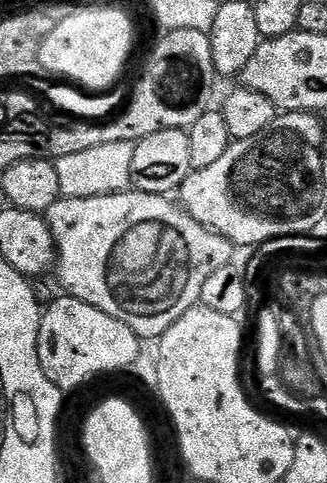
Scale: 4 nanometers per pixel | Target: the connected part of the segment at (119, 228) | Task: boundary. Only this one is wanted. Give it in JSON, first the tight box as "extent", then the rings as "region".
{"extent":[44,188,236,339],"region":[[[131,188],[125,193],[96,195],[84,199],[62,197],[44,216],[58,246],[56,274],[69,296],[80,299],[112,319],[120,319],[140,339],[157,339],[190,309],[200,302],[204,283],[220,267],[235,259],[236,247],[216,231],[196,223],[177,200],[161,193],[141,193]]]}

